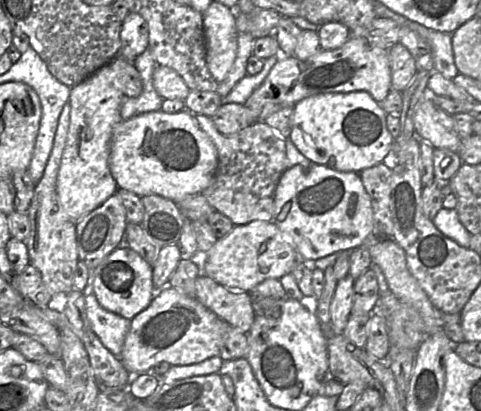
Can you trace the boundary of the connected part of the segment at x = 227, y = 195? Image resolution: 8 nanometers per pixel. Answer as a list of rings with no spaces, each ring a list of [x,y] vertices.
[[[195,115],[196,121],[215,145],[218,165],[211,184],[202,192],[208,203],[228,217],[234,226],[255,220],[273,221],[275,190],[286,166],[286,142],[272,127],[258,121],[231,136],[221,134],[210,117]]]

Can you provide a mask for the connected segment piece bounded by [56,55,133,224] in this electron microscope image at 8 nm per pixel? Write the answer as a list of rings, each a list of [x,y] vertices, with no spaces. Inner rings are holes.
[[[118,55],[70,90],[70,125],[56,191],[61,207],[76,224],[118,190],[110,171],[109,157],[114,128],[122,121],[123,76],[128,63],[133,62]]]

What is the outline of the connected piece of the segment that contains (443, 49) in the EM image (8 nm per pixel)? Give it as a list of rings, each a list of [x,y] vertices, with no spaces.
[[[375,1],[374,8],[376,17],[394,20],[401,27],[407,27],[418,34],[430,45],[435,71],[441,73],[446,79],[450,80],[459,74],[455,65],[451,34],[427,28],[403,15],[393,12],[378,1]]]

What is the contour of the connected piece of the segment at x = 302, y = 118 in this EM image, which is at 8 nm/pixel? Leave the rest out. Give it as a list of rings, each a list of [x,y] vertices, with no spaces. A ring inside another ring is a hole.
[[[367,91],[316,94],[293,106],[289,139],[313,163],[359,173],[391,158],[394,138],[387,128],[386,116],[381,104]]]

